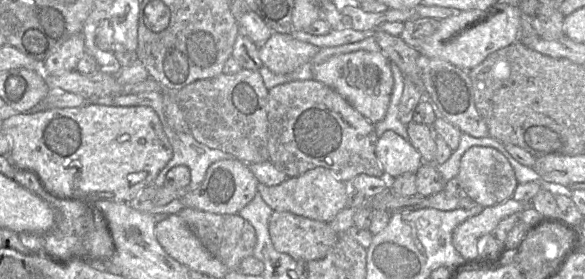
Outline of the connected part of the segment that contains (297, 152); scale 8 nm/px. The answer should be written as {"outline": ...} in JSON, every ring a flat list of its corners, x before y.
{"outline":[[295,80,269,89,266,111,268,161,288,178,300,176,316,167,330,170,345,183,359,174,384,176,375,155,378,136,374,124,322,82]]}

